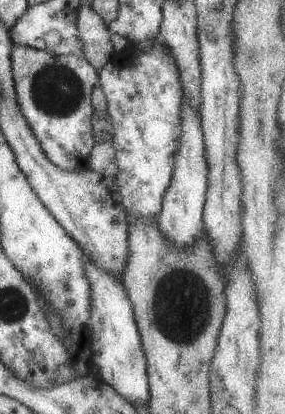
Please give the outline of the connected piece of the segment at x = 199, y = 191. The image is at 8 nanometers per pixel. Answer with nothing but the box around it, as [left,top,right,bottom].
[156,95,208,249]

